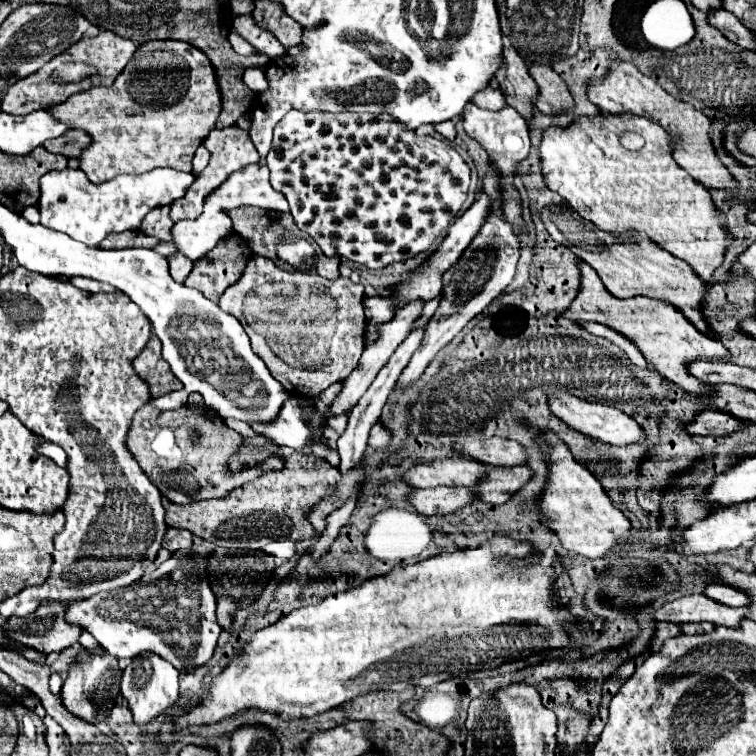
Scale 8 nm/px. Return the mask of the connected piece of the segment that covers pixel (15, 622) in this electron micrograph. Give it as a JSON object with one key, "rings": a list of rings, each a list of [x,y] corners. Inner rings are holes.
{"rings":[[[49,603],[37,607],[37,611],[29,617],[13,617],[7,621],[7,635],[25,645],[33,647],[41,653],[61,651],[79,641],[83,629],[81,625],[73,625],[65,621],[67,605]]]}

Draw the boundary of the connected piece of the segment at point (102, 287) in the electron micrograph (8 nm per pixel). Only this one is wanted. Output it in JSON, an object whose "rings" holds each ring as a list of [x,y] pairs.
{"rings":[[[77,277],[77,279],[67,279],[67,281],[71,281],[75,287],[85,289],[85,291],[89,291],[89,293],[117,293],[117,289],[115,289],[115,287],[105,285],[105,283],[101,283],[101,281],[95,281],[95,279]]]}

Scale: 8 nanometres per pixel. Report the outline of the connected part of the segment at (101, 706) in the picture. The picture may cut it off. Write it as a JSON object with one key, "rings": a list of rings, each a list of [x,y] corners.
{"rings":[[[81,651],[77,661],[69,667],[69,675],[61,689],[63,705],[69,713],[77,717],[95,715],[95,721],[105,721],[115,699],[119,697],[119,681],[121,681],[121,669],[119,669],[117,659],[113,659],[109,653],[99,657],[89,651]]]}

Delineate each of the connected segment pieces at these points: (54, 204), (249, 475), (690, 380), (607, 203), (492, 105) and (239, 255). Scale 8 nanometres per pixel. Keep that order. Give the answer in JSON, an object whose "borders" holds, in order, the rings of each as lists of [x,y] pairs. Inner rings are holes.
{"borders":[[[[67,167],[63,171],[49,171],[41,177],[41,225],[67,233],[89,247],[97,247],[111,233],[137,231],[151,209],[181,199],[193,181],[193,173],[177,169],[155,169],[145,175],[117,175],[99,185],[91,183],[81,169]]],[[[151,405],[141,407],[141,411],[133,419],[133,427],[129,431],[129,449],[133,451],[133,457],[137,459],[139,467],[147,473],[153,485],[159,487],[161,493],[169,495],[173,503],[195,503],[203,499],[217,499],[225,497],[233,489],[257,479],[259,475],[271,473],[271,471],[281,471],[285,467],[283,459],[277,455],[269,455],[265,461],[257,463],[255,467],[243,465],[241,471],[231,471],[229,469],[229,459],[231,455],[239,453],[243,447],[243,437],[229,429],[211,409],[207,407],[191,407],[183,405],[175,411],[159,411]],[[169,427],[169,459],[153,455],[149,459],[149,445],[155,441],[157,431]],[[187,429],[199,429],[201,431],[201,445],[195,447],[195,453],[183,453],[183,431]]],[[[581,263],[581,291],[571,307],[563,313],[567,319],[581,319],[581,321],[597,321],[617,329],[619,333],[627,335],[637,343],[641,353],[653,367],[667,379],[677,383],[683,391],[693,395],[711,395],[713,387],[699,381],[689,373],[689,363],[693,361],[713,361],[729,357],[727,347],[721,341],[715,341],[701,333],[681,311],[677,311],[671,303],[661,299],[649,297],[633,297],[633,299],[613,299],[609,291],[605,291],[601,279],[587,263]]],[[[605,115],[599,117],[583,117],[581,123],[571,125],[567,129],[551,127],[543,133],[543,141],[539,147],[543,177],[547,185],[557,191],[583,219],[593,221],[599,229],[611,235],[623,235],[625,231],[643,231],[657,245],[665,247],[671,255],[687,261],[701,279],[711,281],[713,273],[721,267],[727,247],[735,241],[735,237],[727,231],[727,217],[721,209],[715,207],[711,193],[697,183],[683,167],[679,167],[673,159],[673,145],[679,139],[667,133],[659,123],[651,119],[641,119],[635,115]],[[625,131],[639,133],[645,139],[645,145],[637,151],[629,151],[621,143],[621,135]]],[[[489,85],[485,91],[479,91],[479,93],[472,98],[472,102],[473,105],[481,109],[491,109],[491,111],[497,111],[497,109],[505,107],[505,97],[503,97],[501,89],[491,87],[491,85]]],[[[233,233],[221,239],[207,257],[193,261],[193,271],[187,275],[185,285],[201,291],[213,303],[219,303],[223,291],[241,279],[249,257],[249,243]]]]}

